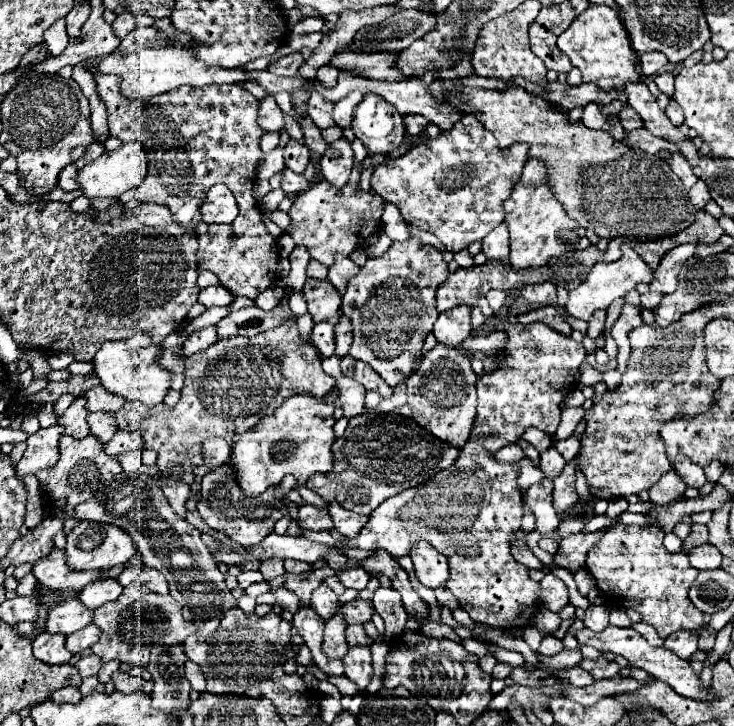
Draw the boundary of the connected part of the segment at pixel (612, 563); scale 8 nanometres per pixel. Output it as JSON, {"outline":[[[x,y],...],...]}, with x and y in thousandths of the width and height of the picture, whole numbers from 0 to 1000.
{"outline":[[[838,722],[824,730],[824,738],[800,760],[800,785],[813,799],[816,807],[824,807],[827,824],[846,829],[841,835],[862,837],[876,848],[876,857],[890,860],[901,879],[909,879],[920,868],[952,868],[958,846],[944,837],[944,829],[936,824],[936,813],[950,796],[950,785],[939,777],[939,769],[931,760],[914,763],[903,752],[903,727],[901,725],[857,725]]]}

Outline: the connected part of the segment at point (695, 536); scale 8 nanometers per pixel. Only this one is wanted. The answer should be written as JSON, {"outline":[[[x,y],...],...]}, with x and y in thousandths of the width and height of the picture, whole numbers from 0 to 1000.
{"outline":[[[944,722],[941,725],[941,738],[936,738],[936,744],[931,747],[928,758],[933,763],[939,763],[944,755],[950,755],[950,752],[955,752],[960,747],[963,747],[963,725],[960,722]]]}

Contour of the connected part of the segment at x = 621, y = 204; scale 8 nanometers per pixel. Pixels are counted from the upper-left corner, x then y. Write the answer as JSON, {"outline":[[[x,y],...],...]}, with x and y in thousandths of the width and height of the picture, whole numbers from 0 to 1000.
{"outline":[[[614,110],[628,127],[612,129],[614,143],[628,143],[650,160],[650,165],[672,182],[683,204],[696,204],[704,196],[721,198],[721,215],[743,223],[748,237],[748,259],[764,273],[775,300],[794,314],[832,331],[851,325],[857,331],[890,331],[917,325],[947,306],[950,284],[941,281],[931,251],[914,237],[901,215],[887,220],[871,212],[871,231],[832,231],[841,220],[860,212],[860,204],[841,196],[827,182],[802,179],[792,165],[778,168],[770,154],[753,154],[751,143],[713,121],[688,127],[636,121],[625,110]]]}

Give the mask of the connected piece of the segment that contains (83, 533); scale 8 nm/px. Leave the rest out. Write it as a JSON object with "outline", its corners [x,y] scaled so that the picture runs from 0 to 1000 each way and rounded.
{"outline":[[[110,719],[105,727],[99,727],[91,736],[91,752],[89,752],[89,771],[97,785],[140,785],[159,777],[170,777],[178,766],[187,763],[184,749],[176,744],[176,736],[165,733],[159,725],[151,722],[127,722],[127,719]]]}

